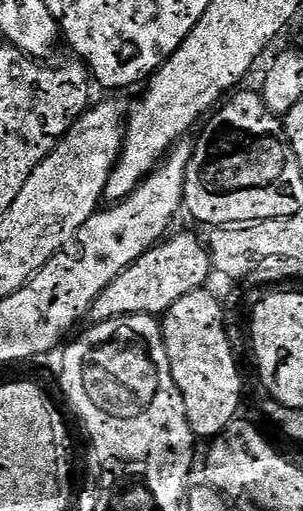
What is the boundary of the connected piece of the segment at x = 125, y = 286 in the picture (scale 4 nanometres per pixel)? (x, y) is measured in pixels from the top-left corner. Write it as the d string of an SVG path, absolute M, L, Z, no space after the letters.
M192 233L171 237L147 249L130 267L126 267L126 271L122 271L122 275L118 275L118 279L108 284L98 299L94 299L90 314L93 322L109 321L126 315L159 318L170 307L174 307L182 295L190 295L190 291L198 291L209 284L208 276L213 276L214 270L207 244Z

